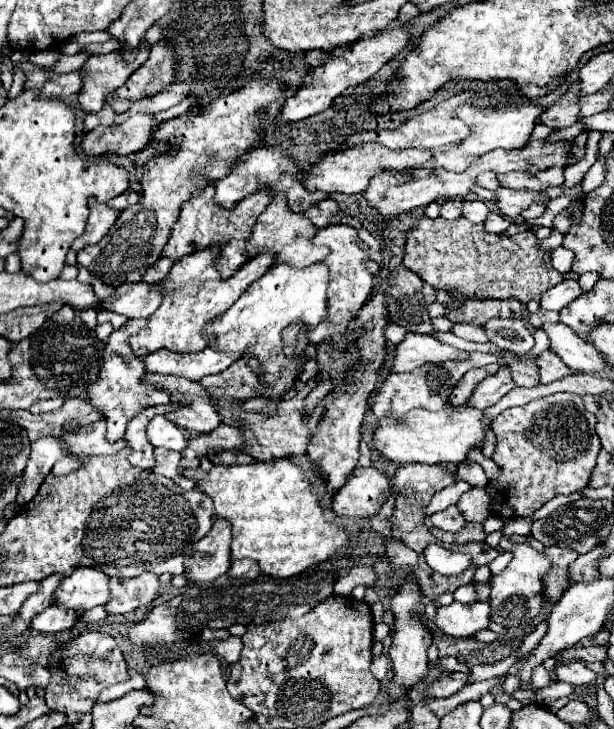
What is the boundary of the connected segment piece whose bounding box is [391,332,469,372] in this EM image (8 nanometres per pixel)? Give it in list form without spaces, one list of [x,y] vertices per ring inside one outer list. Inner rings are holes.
[[[409,332],[401,344],[395,346],[395,360],[391,370],[395,372],[413,372],[415,368],[427,362],[461,362],[467,360],[469,352],[453,348],[451,344],[439,342],[427,334],[413,334]]]

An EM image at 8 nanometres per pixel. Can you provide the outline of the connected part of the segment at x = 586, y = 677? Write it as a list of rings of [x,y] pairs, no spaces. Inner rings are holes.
[[[583,662],[559,664],[555,668],[555,672],[561,682],[569,682],[575,686],[597,686],[597,674],[593,670],[589,670]]]

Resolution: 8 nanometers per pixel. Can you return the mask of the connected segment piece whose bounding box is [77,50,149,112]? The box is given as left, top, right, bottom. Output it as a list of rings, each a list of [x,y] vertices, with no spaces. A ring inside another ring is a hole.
[[[123,50],[90,57],[81,73],[83,90],[77,98],[81,108],[87,112],[99,112],[105,104],[105,98],[123,86],[129,76],[147,60],[147,56],[147,50],[143,50],[143,54],[137,50]]]

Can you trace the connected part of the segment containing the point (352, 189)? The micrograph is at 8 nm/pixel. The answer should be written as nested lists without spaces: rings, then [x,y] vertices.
[[[363,144],[357,148],[327,154],[321,162],[313,164],[309,172],[299,174],[299,178],[303,178],[303,186],[307,186],[307,190],[321,190],[327,194],[335,194],[335,192],[363,194],[371,178],[377,176],[379,172],[409,172],[423,166],[431,158],[433,158],[433,152],[427,152],[427,150],[393,150],[391,152],[379,144]]]

